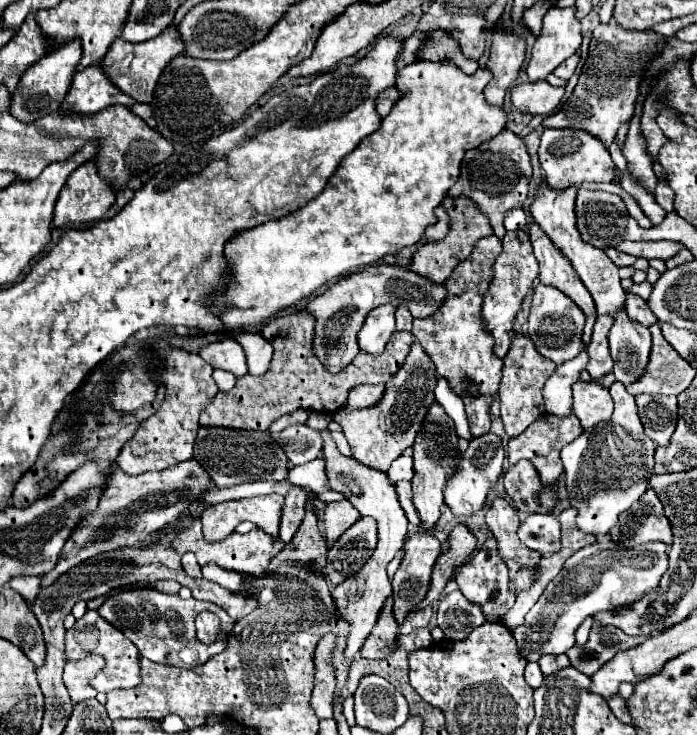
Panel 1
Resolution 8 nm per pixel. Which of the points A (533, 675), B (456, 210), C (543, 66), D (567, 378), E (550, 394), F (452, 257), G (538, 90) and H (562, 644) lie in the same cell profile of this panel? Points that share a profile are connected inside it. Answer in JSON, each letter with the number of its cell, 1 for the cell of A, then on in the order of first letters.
{"A":1,"B":2,"C":3,"D":4,"E":4,"F":2,"G":5,"H":6}

